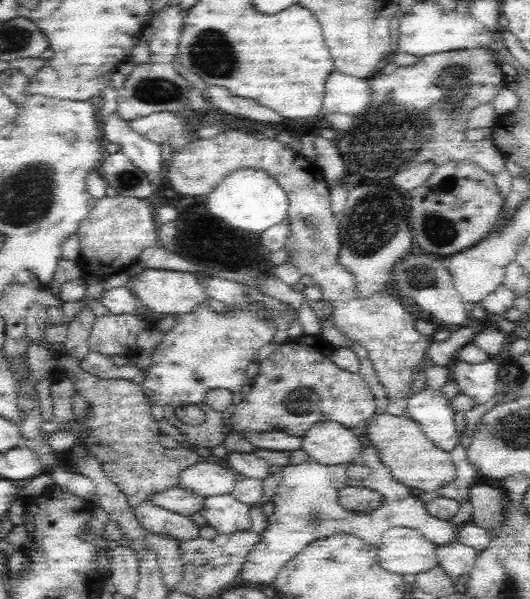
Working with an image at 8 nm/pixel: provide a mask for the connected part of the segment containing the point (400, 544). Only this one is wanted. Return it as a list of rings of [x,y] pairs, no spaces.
[[[391,528],[377,546],[377,561],[387,573],[417,575],[439,565],[438,547],[416,530]]]

